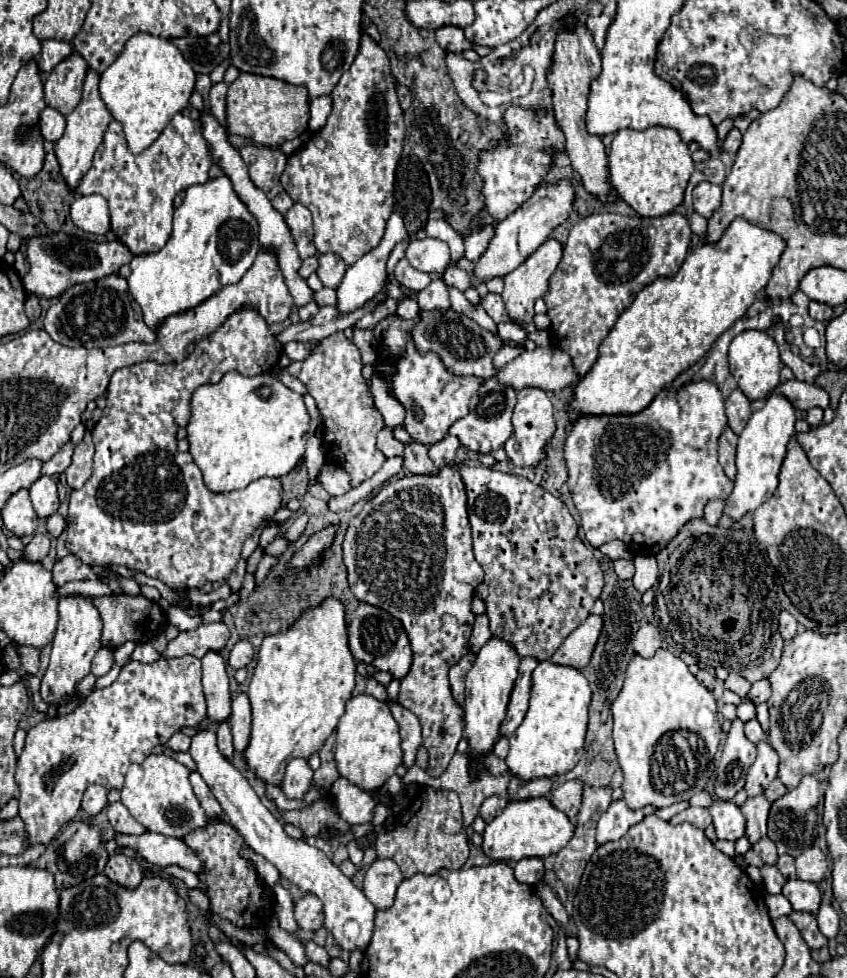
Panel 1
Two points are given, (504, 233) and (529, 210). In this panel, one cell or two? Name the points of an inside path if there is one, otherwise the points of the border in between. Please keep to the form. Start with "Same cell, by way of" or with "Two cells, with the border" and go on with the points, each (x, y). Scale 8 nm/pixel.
Same cell, by way of (518, 221)

